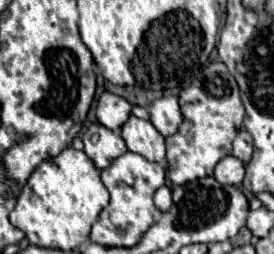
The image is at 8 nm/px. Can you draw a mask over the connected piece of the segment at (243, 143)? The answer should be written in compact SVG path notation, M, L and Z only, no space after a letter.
M240 128L238 136L236 136L236 140L234 140L234 152L232 152L232 154L234 154L238 160L242 160L244 164L248 164L248 162L252 160L252 152L254 152L252 136L250 136L244 128Z

